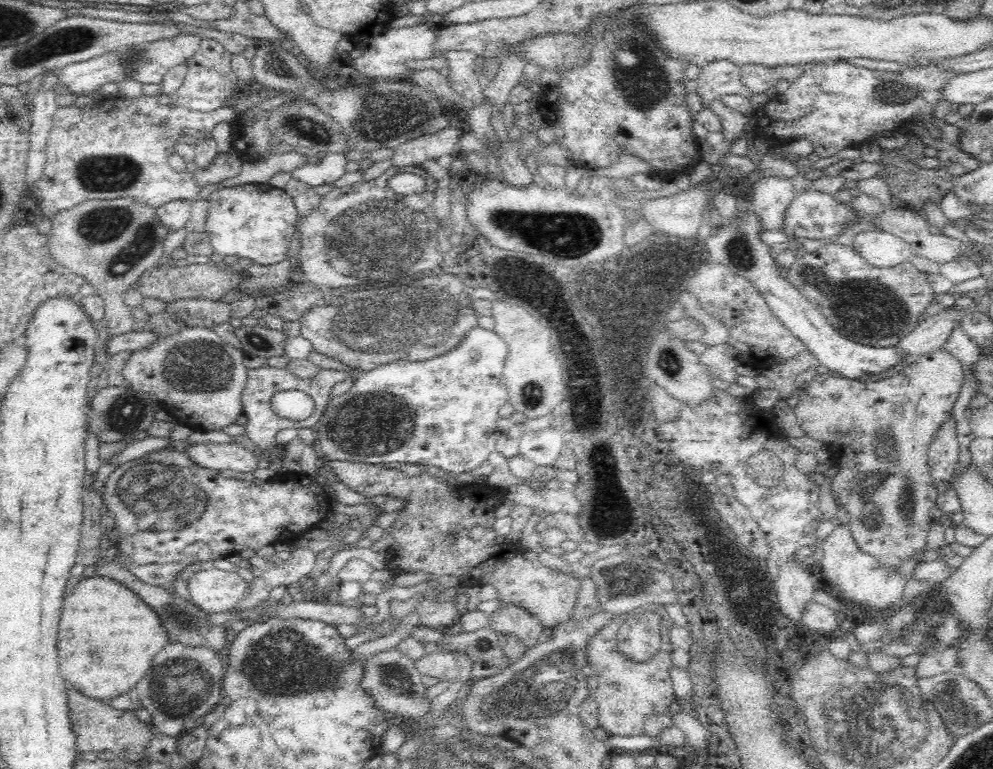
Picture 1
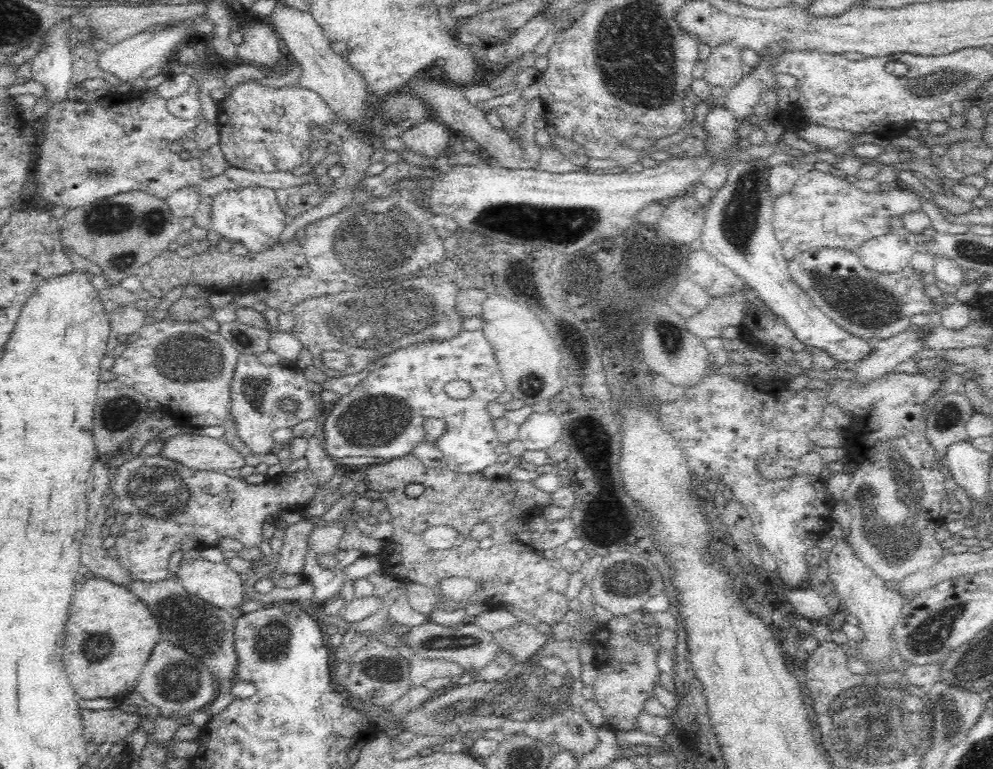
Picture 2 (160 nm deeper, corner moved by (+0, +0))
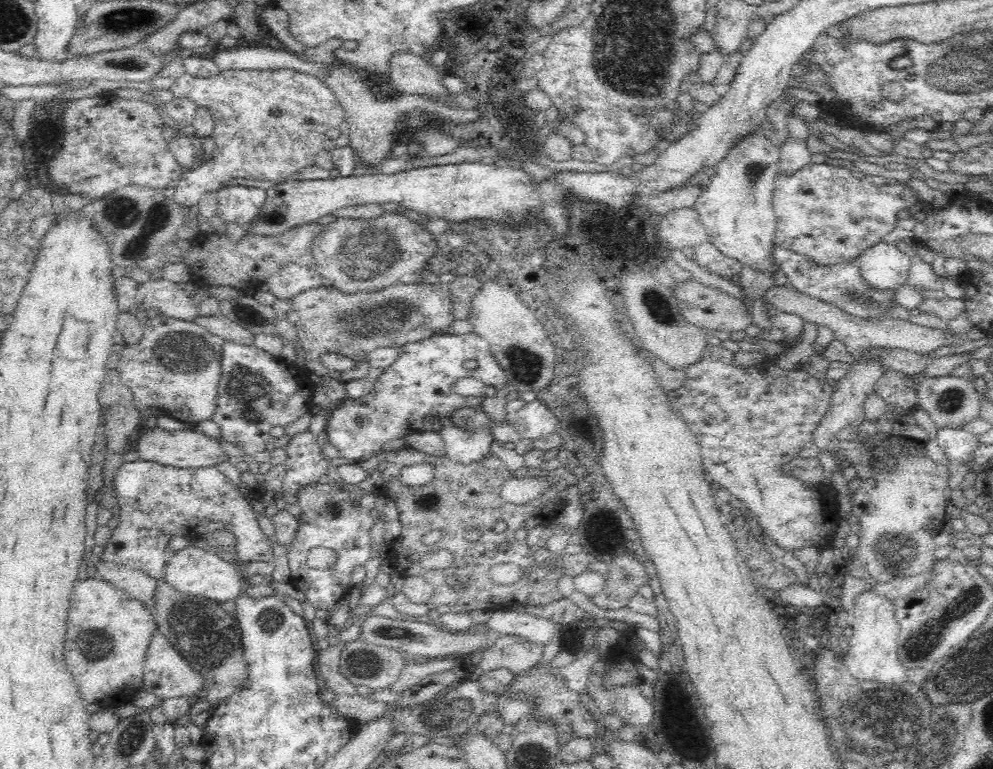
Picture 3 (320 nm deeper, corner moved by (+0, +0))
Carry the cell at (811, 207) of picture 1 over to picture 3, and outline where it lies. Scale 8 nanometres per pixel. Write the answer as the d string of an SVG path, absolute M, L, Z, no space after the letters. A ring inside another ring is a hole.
M810 162L802 166L800 170L794 170L794 172L782 172L780 170L776 176L774 184L773 207L776 215L776 230L774 232L775 244L779 244L792 252L804 255L805 257L812 259L812 261L816 261L820 266L832 266L838 263L842 264L855 256L858 257L867 248L870 248L870 246L878 244L882 236L886 236L888 232L894 230L894 224L898 224L896 213L899 210L904 210L904 208L909 209L910 206L914 205L917 201L920 201L916 200L916 193L914 193L910 187L906 187L904 183L888 181L886 185L874 185L866 181L864 178L857 178L849 169L830 165L825 162L821 164Z

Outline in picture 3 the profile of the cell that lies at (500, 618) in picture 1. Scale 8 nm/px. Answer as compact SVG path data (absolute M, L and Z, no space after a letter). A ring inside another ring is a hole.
M501 635L492 646L477 654L478 666L485 672L506 668L517 675L540 662L544 646L520 636Z

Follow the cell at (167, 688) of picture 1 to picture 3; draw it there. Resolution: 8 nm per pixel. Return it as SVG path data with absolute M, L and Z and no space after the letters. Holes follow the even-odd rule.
M154 632L146 654L142 687L164 700L172 696L202 695L204 686L204 677L190 667L168 639Z

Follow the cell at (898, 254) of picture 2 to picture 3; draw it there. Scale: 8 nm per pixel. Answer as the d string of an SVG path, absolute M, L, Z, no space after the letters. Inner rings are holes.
M892 243L870 246L859 255L860 277L874 289L894 291L907 284L911 259Z

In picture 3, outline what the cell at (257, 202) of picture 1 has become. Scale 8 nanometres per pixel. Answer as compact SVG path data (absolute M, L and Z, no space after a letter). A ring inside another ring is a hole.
M290 68L226 69L208 77L194 76L186 72L177 79L170 90L174 97L191 100L199 107L206 107L212 113L215 122L212 135L216 144L210 160L203 161L200 166L188 168L182 172L172 198L179 205L184 204L191 207L198 204L204 193L216 191L217 214L225 220L226 224L234 222L243 227L264 206L266 191L253 186L226 183L236 179L281 183L290 179L290 176L302 168L315 164L315 157L324 150L326 132L332 128L338 128L347 119L346 111L340 106L338 99L323 80Z

